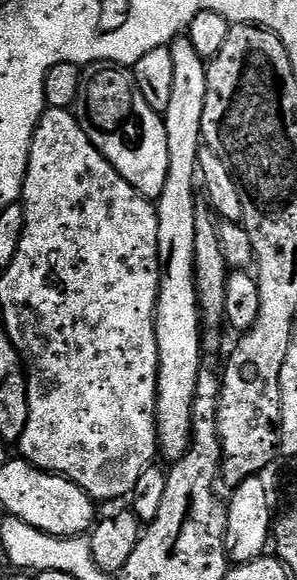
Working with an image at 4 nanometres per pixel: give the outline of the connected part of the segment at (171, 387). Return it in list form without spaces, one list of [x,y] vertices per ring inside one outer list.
[[[179,36],[171,43],[169,47],[173,56],[173,92],[169,95],[169,108],[162,111],[163,123],[165,124],[165,136],[169,140],[169,176],[165,176],[165,188],[161,196],[155,202],[155,211],[157,212],[157,248],[159,249],[159,295],[157,296],[157,308],[155,309],[155,327],[157,328],[157,342],[159,352],[159,375],[157,376],[157,412],[155,421],[159,423],[159,454],[168,458],[168,463],[174,464],[185,456],[185,452],[191,446],[191,421],[193,420],[193,404],[195,403],[195,389],[199,372],[204,365],[203,362],[203,334],[199,331],[201,327],[201,311],[199,309],[199,293],[195,283],[195,229],[197,228],[197,212],[195,207],[195,186],[197,190],[197,175],[199,173],[199,151],[203,142],[203,133],[201,132],[201,112],[205,112],[205,88],[207,87],[207,62],[199,53],[197,48],[186,36]]]

